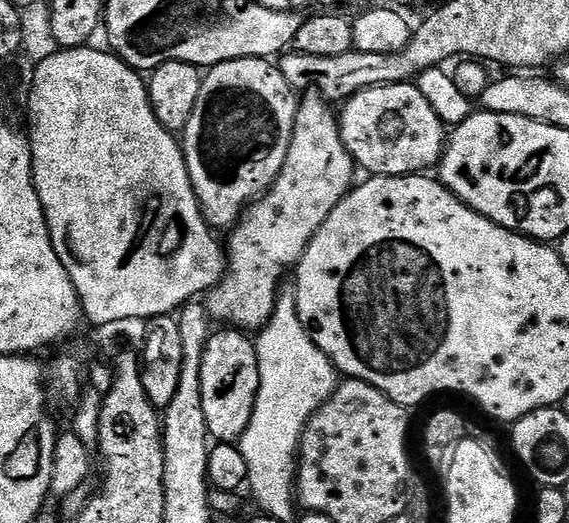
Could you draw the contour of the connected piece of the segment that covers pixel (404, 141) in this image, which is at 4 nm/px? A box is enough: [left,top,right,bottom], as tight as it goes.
[337,82,449,176]

